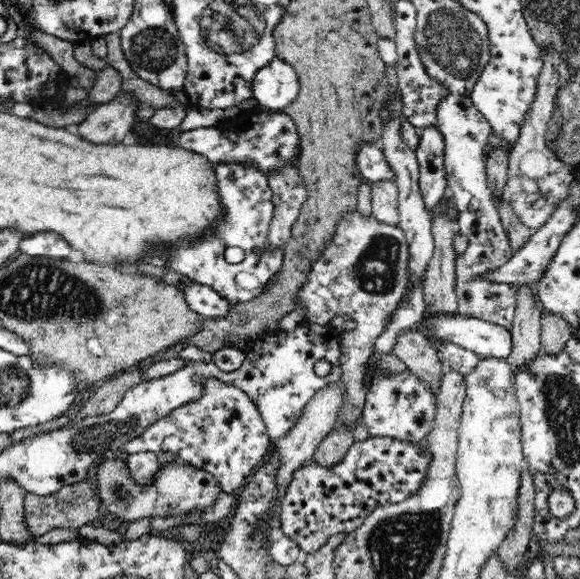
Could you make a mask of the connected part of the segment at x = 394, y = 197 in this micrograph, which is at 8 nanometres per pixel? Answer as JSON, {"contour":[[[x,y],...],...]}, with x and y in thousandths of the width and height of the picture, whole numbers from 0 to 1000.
{"contour":[[[652,311],[640,318],[640,371],[655,385],[688,390],[686,321],[683,311]]]}

